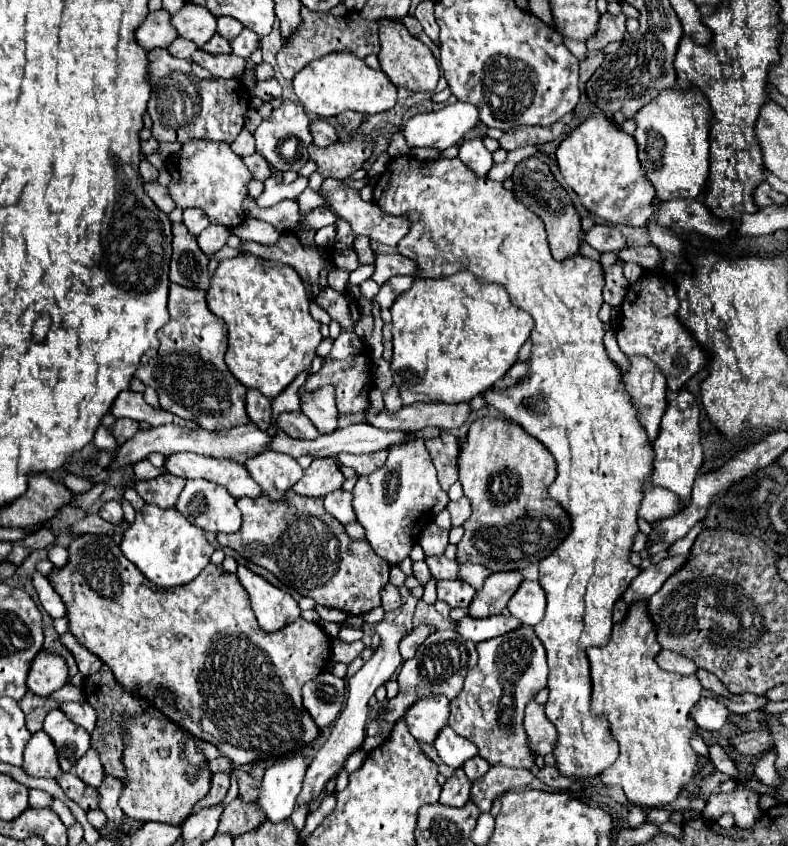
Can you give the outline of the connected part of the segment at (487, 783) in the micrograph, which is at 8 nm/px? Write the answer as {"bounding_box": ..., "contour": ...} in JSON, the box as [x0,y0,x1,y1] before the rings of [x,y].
{"bounding_box":[472,765,534,813],"contour":[[[492,765],[490,771],[472,783],[472,799],[476,801],[476,805],[484,811],[490,813],[492,803],[504,795],[510,789],[518,789],[518,787],[526,787],[530,781],[534,779],[534,775],[528,769],[510,769],[510,767],[502,767],[502,765]]]}

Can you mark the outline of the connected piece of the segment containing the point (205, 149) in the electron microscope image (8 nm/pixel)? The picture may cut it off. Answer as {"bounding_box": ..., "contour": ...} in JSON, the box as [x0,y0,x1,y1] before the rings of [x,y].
{"bounding_box":[166,141,252,229],"contour":[[[188,141],[182,145],[180,153],[166,161],[166,167],[172,175],[168,191],[180,209],[198,207],[208,215],[210,223],[224,225],[228,229],[234,229],[242,223],[242,203],[248,197],[248,183],[252,181],[252,175],[248,173],[242,157],[238,157],[228,143]]]}

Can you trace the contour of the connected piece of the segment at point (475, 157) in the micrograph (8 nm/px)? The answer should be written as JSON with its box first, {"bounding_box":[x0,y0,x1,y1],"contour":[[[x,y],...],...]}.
{"bounding_box":[460,139,492,177],"contour":[[[470,139],[464,141],[460,147],[462,163],[476,175],[476,177],[486,177],[488,171],[492,169],[492,153],[482,145],[482,139]]]}

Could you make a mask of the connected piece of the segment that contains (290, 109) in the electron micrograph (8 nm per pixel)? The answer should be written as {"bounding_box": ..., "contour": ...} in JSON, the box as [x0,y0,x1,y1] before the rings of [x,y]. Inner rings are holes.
{"bounding_box":[256,101,312,171],"contour":[[[284,101],[278,109],[272,111],[272,117],[268,121],[262,121],[262,125],[256,129],[256,153],[266,157],[266,161],[280,171],[298,169],[298,161],[300,165],[308,161],[306,147],[312,143],[310,123],[310,115],[306,115],[306,111],[298,103]],[[290,137],[296,137],[302,147],[302,155],[296,157],[296,163],[290,163],[278,151],[278,147]]]}

